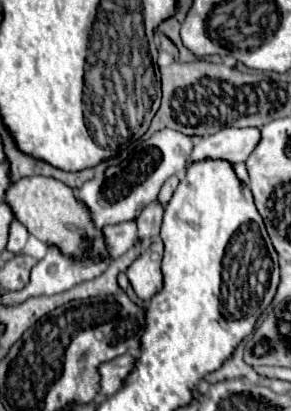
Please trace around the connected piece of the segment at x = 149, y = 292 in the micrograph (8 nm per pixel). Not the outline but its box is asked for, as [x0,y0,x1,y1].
[127,239,163,301]

